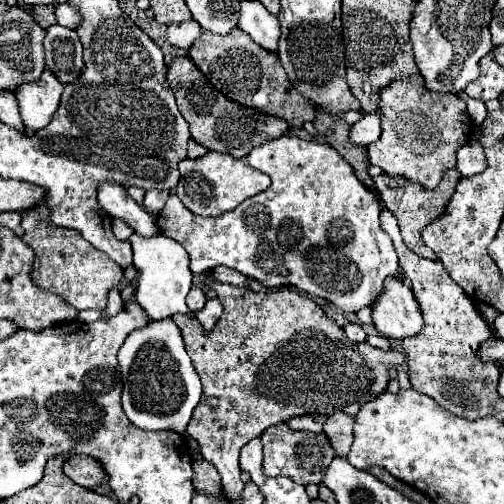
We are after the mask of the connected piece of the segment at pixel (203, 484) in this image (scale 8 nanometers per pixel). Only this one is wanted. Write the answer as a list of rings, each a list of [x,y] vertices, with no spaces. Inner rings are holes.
[[[194,460],[192,462],[192,482],[194,482],[194,488],[198,492],[204,492],[210,500],[218,500],[222,494],[222,480],[220,480],[220,474],[216,472],[216,466],[208,460]]]

